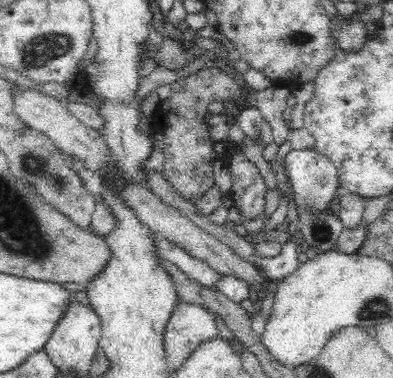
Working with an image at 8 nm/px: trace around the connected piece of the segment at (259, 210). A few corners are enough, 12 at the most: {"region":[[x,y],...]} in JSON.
{"region":[[239,146],[216,155],[228,167],[230,198],[243,222],[266,218],[269,188]]}

